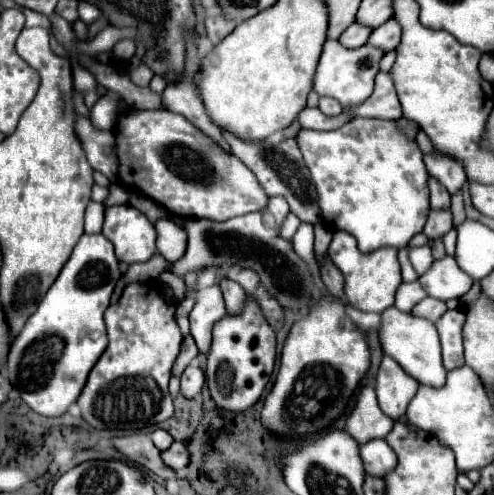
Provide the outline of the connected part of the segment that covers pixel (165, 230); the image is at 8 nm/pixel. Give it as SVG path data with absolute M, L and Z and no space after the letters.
M160 219L160 225L156 225L156 231L158 231L158 253L168 263L180 261L186 249L186 231L170 219Z

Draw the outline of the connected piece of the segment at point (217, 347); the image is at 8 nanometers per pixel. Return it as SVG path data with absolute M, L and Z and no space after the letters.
M248 299L244 311L236 317L226 315L222 321L214 325L214 339L208 355L206 367L206 383L214 403L220 409L228 409L234 413L250 409L264 393L264 387L270 381L276 357L276 333L266 323L258 303Z

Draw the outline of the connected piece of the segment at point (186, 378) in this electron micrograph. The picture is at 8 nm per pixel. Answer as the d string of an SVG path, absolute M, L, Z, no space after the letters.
M190 365L182 373L182 395L184 397L198 397L198 393L202 391L202 385L204 385L204 371L200 367Z

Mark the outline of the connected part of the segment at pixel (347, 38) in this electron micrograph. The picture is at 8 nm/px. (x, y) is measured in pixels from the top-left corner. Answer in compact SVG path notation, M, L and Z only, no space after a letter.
M352 23L352 25L344 31L344 35L340 37L340 43L342 43L342 45L346 45L346 47L350 47L350 49L356 49L356 47L366 45L366 41L368 41L368 37L370 37L370 33L372 33L372 29L368 29L366 25Z

